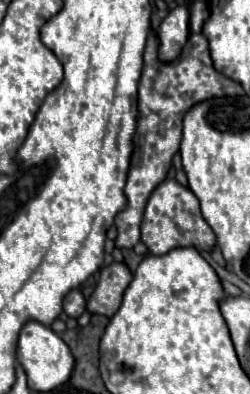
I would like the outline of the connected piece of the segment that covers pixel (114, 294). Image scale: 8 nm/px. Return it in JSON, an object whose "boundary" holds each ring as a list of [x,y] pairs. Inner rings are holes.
{"boundary":[[[112,262],[102,268],[100,282],[92,292],[92,300],[88,300],[90,314],[102,314],[112,318],[122,304],[122,294],[132,280],[132,272],[126,262]]]}

